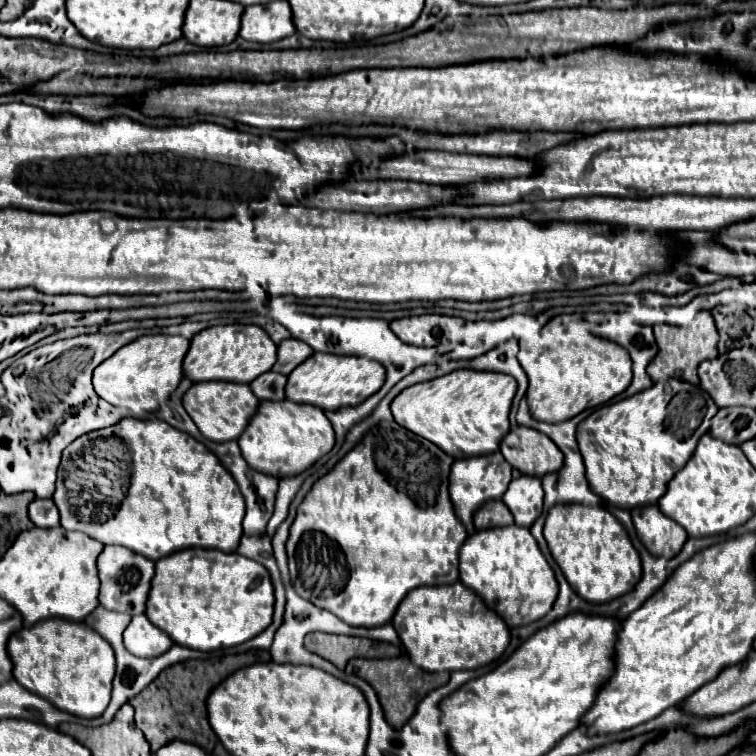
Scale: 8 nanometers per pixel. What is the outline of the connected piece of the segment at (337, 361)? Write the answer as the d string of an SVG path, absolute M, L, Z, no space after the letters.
M313 354L309 360L299 364L295 372L289 374L285 386L287 400L313 404L321 410L339 410L345 406L357 406L385 384L385 368L369 358L359 356L335 356L335 354Z

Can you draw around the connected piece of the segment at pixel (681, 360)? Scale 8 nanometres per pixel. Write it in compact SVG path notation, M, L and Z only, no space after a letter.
M701 310L695 320L689 326L677 328L677 326L665 326L665 324L657 324L653 326L655 332L655 340L659 346L657 356L653 358L653 362L647 366L647 374L651 376L651 380L659 380L663 376L669 378L679 378L679 380L687 380L689 384L699 384L697 378L697 366L705 360L713 360L717 358L717 340L719 334L715 330L713 324L713 316L707 310Z

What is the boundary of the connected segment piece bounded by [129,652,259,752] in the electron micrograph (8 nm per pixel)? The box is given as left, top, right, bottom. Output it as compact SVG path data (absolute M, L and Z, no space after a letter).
M245 652L209 660L187 660L163 670L145 690L133 696L129 704L135 708L135 724L143 730L151 752L157 752L163 744L171 740L187 740L191 744L199 744L205 752L213 752L217 736L207 722L205 698L221 680L225 680L235 670L253 664L257 658L259 656L255 652Z

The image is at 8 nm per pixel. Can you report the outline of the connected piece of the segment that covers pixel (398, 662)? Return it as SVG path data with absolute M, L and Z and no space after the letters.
M407 656L391 658L391 660L363 660L363 658L353 658L353 660L349 660L345 672L347 674L357 674L359 678L367 680L375 688L375 692L379 696L379 702L381 702L381 708L385 712L385 720L393 728L401 728L411 718L411 714L415 712L415 706L419 704L419 700L427 692L431 692L433 688L443 686L447 682L447 678L449 678L447 672L443 672L443 674L431 674L431 672L419 670Z

